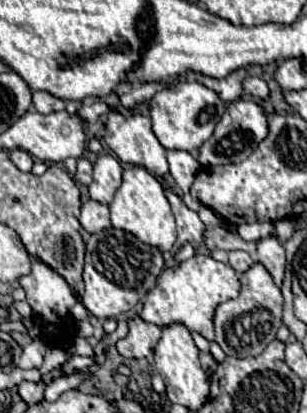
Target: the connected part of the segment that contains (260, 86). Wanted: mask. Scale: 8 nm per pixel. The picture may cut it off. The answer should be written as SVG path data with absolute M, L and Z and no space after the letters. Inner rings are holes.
M248 76L244 80L244 92L254 96L254 98L260 98L260 100L266 100L268 94L270 94L268 84L262 78L256 78L256 76Z

